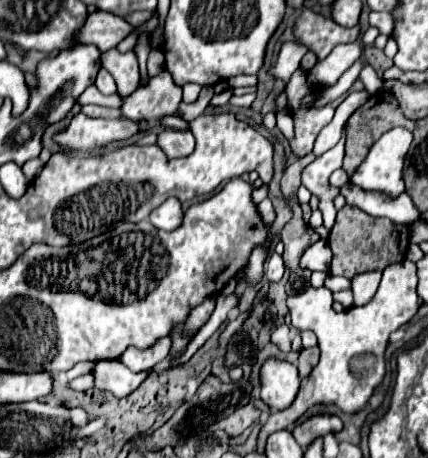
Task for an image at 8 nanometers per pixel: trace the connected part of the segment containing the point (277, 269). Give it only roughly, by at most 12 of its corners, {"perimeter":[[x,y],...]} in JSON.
{"perimeter":[[270,254],[264,274],[270,282],[278,282],[284,274],[284,260]]}

